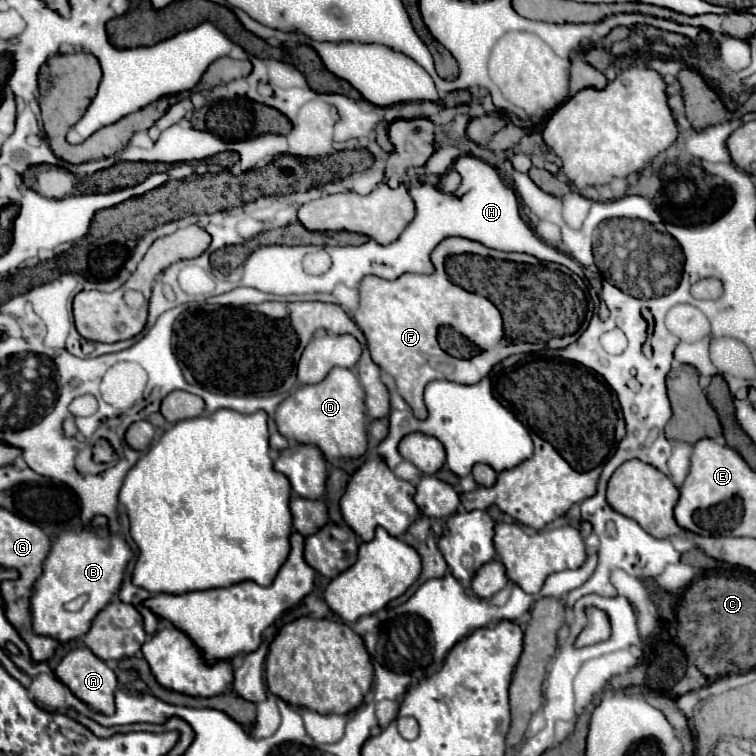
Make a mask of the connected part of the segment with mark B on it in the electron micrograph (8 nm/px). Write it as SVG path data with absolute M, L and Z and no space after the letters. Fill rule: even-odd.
M94 516L88 526L76 530L62 530L52 544L52 550L44 562L42 576L36 580L30 596L30 614L32 626L36 634L50 636L58 642L70 642L82 638L92 618L110 602L112 594L118 592L124 568L132 556L130 546L122 536L114 536L106 532L108 518ZM108 534L108 536L100 536ZM82 594L88 594L88 602L82 606L80 612L66 612L62 606Z

